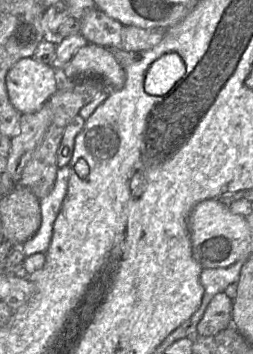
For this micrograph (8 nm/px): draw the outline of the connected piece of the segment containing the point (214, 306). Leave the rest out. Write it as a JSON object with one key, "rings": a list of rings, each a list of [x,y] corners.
{"rings":[[[224,292],[214,295],[197,324],[195,335],[212,336],[232,325],[232,304],[233,299]]]}

